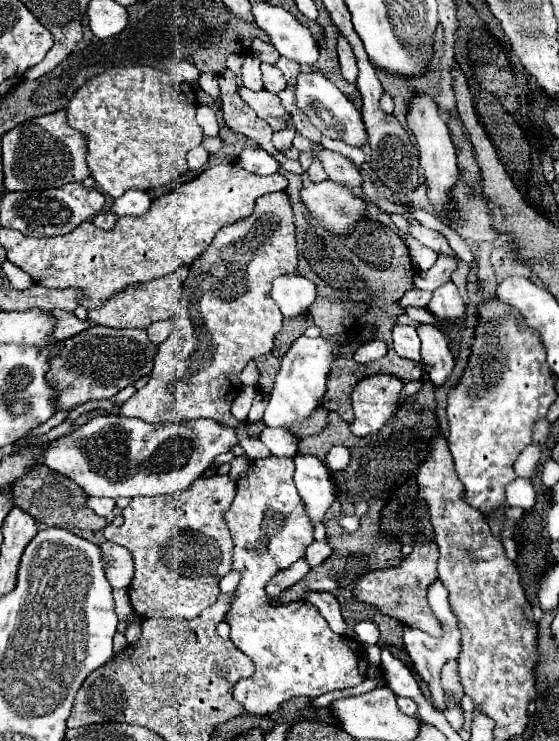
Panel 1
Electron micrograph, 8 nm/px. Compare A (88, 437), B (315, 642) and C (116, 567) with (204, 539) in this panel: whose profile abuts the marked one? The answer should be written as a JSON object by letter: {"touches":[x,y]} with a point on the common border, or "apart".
{"A":{"touches":[168,493]},"B":{"touches":[227,526]},"C":{"touches":[130,554]}}

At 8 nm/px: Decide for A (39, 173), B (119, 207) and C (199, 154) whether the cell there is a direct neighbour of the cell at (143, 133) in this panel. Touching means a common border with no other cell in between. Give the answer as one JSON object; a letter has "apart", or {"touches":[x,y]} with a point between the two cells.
{"A":{"touches":[83,135]},"B":{"touches":[130,189]},"C":{"touches":[187,154]}}

